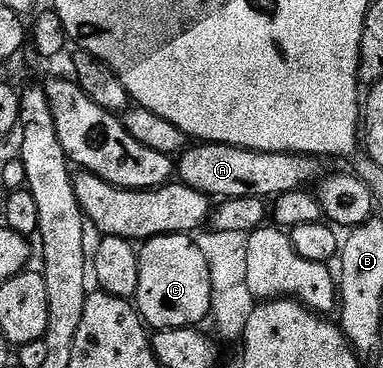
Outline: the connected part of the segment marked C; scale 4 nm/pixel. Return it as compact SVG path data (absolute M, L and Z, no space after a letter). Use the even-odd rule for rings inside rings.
M178 233L150 237L138 250L141 279L133 298L144 325L155 331L193 329L212 316L213 283L209 263L194 236Z

